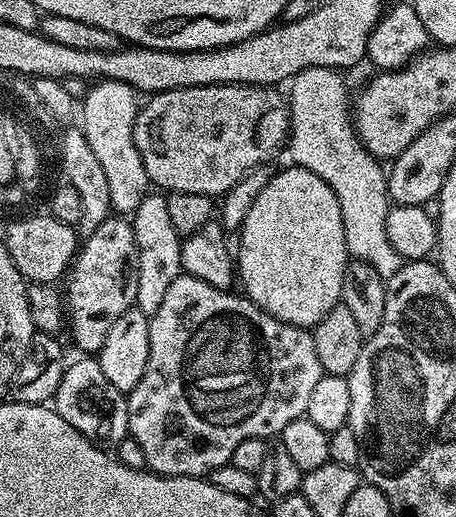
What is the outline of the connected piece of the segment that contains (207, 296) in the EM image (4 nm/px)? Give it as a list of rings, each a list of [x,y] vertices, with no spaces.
[[[179,275],[176,279],[172,279],[172,287],[168,287],[160,307],[156,307],[156,311],[150,316],[148,367],[144,367],[144,375],[140,375],[140,383],[136,383],[136,387],[130,390],[126,402],[128,403],[129,436],[134,437],[136,443],[140,443],[140,448],[144,451],[146,468],[152,473],[163,473],[166,477],[206,477],[212,471],[216,471],[216,467],[229,465],[232,451],[236,451],[237,445],[244,443],[244,439],[277,438],[284,431],[284,427],[288,427],[288,423],[292,423],[297,417],[306,416],[312,390],[324,376],[320,367],[320,358],[316,356],[313,332],[300,325],[284,323],[265,313],[249,297],[245,295],[237,297],[236,294],[237,292],[229,289],[212,287],[204,283],[204,279]]]

